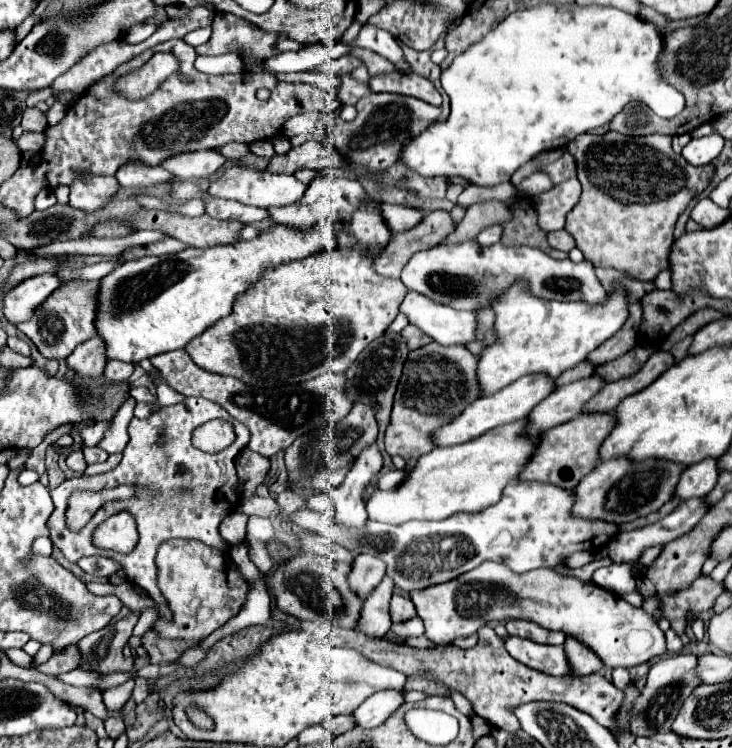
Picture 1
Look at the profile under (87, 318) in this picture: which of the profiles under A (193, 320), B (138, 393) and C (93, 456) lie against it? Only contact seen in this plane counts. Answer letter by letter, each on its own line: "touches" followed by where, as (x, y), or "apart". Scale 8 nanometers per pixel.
A: touches (97, 306)
B: apart
C: apart

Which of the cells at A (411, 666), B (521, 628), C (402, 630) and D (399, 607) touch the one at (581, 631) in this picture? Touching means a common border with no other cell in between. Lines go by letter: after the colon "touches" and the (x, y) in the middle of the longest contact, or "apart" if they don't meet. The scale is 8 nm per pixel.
A: touches (484, 625)
B: touches (537, 624)
C: touches (422, 621)
D: touches (412, 603)

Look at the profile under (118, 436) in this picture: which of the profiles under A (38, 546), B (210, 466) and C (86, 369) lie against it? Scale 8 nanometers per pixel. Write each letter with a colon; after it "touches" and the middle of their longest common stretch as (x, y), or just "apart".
A: apart
B: touches (128, 435)
C: apart

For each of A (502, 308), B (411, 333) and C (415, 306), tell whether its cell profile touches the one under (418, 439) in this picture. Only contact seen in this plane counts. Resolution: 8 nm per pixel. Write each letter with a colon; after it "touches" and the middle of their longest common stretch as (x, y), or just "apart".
A: touches (477, 377)
B: touches (423, 345)
C: touches (448, 345)

